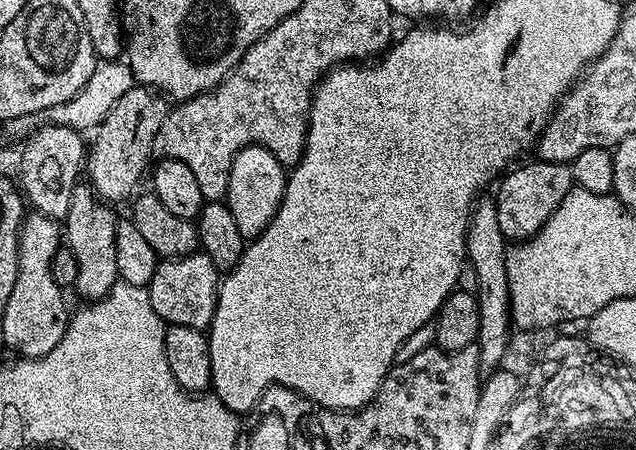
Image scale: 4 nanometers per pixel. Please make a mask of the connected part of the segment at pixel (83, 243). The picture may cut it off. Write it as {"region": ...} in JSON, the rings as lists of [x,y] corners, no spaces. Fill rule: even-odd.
{"region":[[[87,183],[76,184],[73,199],[69,203],[69,211],[65,218],[65,245],[73,251],[77,259],[77,279],[73,286],[84,298],[84,302],[99,301],[111,292],[115,282],[119,280],[117,271],[117,243],[115,242],[115,226],[117,216],[110,204],[101,203],[94,188]]]}

